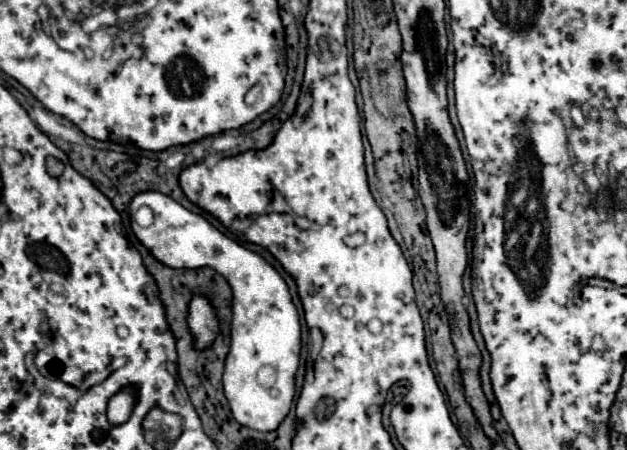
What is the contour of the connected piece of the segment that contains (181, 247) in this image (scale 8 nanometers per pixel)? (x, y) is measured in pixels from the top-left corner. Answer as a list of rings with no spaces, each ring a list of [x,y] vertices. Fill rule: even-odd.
[[[155,191],[139,193],[129,207],[129,215],[133,215],[141,205],[151,207],[155,213],[155,221],[149,227],[141,227],[131,219],[133,233],[137,239],[153,253],[153,257],[173,269],[197,269],[197,267],[211,267],[219,271],[233,289],[233,321],[231,321],[231,351],[225,361],[225,373],[223,373],[223,389],[225,397],[231,405],[233,417],[255,431],[277,431],[281,421],[289,415],[293,397],[295,397],[295,373],[299,369],[299,355],[301,355],[301,327],[299,327],[299,313],[293,305],[291,293],[279,271],[267,263],[259,253],[241,247],[235,239],[221,233],[217,227],[213,227],[205,217],[185,209],[171,197]],[[263,371],[275,373],[275,379],[261,377]]]

